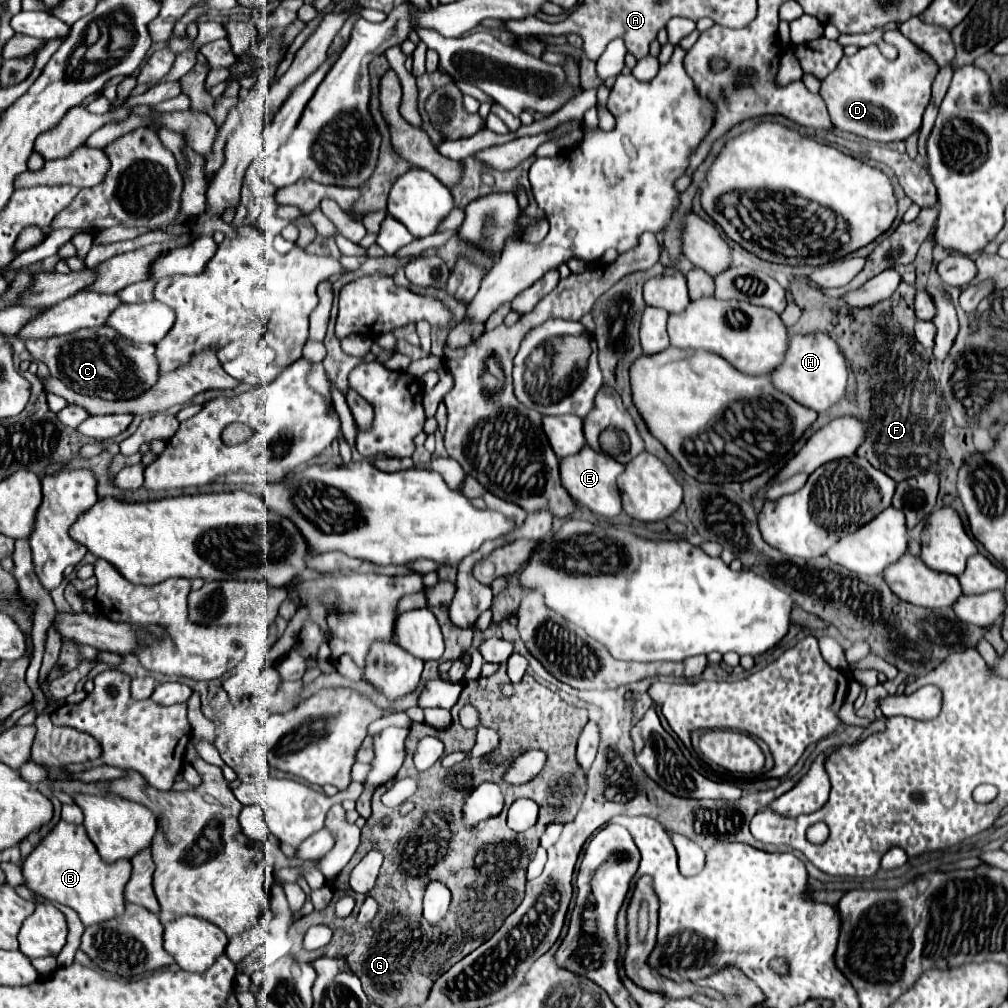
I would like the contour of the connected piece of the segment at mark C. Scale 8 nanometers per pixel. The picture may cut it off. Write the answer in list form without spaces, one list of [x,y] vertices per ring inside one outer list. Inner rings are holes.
[[[107,325],[81,329],[59,337],[27,339],[27,349],[33,359],[43,361],[49,367],[53,377],[57,377],[73,391],[89,397],[99,397],[107,401],[135,399],[149,391],[159,379],[155,345],[137,345]]]

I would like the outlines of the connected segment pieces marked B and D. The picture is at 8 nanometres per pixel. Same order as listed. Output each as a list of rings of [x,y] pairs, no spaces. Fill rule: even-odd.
[[[59,821],[23,859],[23,875],[31,891],[75,909],[83,925],[95,925],[123,915],[123,887],[131,877],[131,861],[119,859],[115,863],[105,863],[87,837],[83,825]]]
[[[885,31],[883,41],[899,49],[899,57],[895,61],[885,59],[877,45],[863,47],[853,57],[843,57],[837,69],[821,81],[821,97],[835,129],[879,143],[893,143],[905,141],[909,135],[919,131],[939,65],[899,31]],[[873,77],[881,79],[879,87],[871,83]]]

